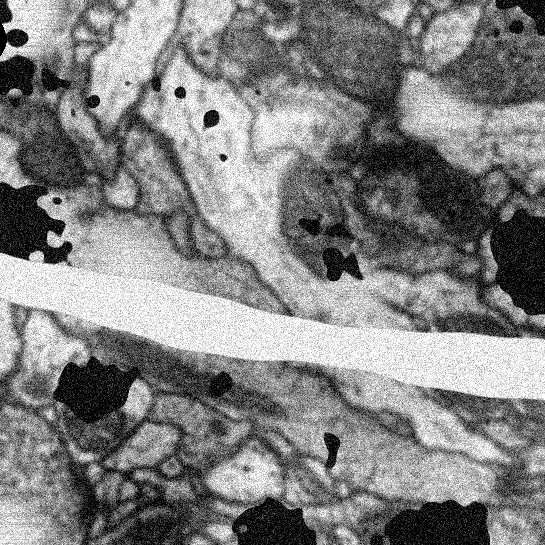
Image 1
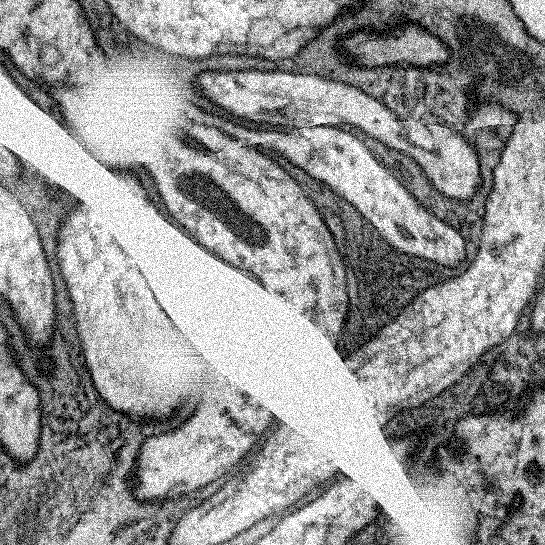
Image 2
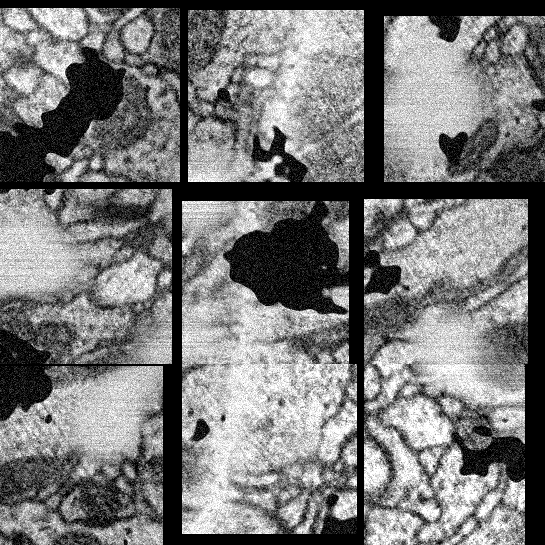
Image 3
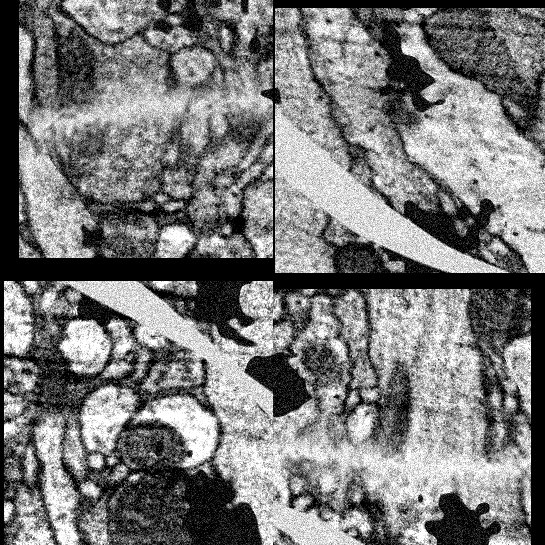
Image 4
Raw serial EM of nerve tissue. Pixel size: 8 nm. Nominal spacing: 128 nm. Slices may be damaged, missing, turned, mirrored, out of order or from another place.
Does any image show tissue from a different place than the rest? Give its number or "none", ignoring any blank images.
2

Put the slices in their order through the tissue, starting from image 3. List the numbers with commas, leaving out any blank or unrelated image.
3, 4, 1

